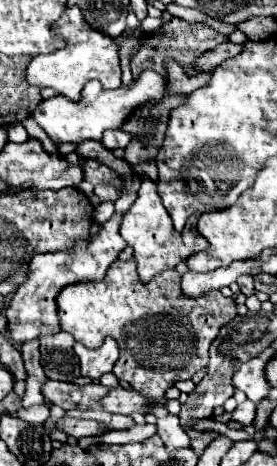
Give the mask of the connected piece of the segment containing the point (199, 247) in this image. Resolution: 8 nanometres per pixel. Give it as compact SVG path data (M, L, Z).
M139 174L139 178L141 178L141 186L139 186L139 192L137 192L137 200L123 214L121 236L135 250L133 258L137 262L139 278L143 282L149 282L155 274L175 268L179 262L187 260L191 254L207 250L209 243L199 234L195 225L187 224L182 232L175 230L173 224L171 224L171 218L169 218L159 194L157 194L157 182L153 182L145 174Z

